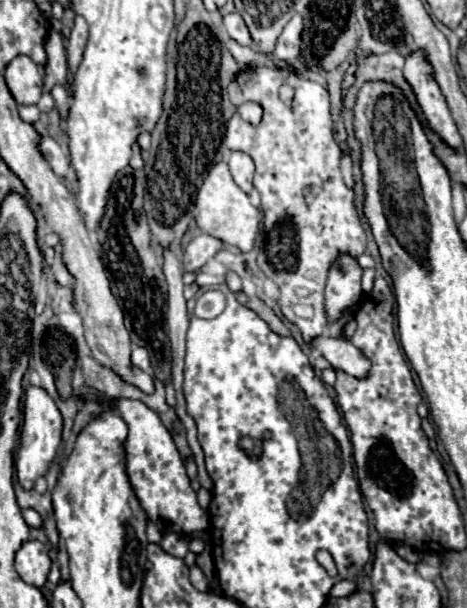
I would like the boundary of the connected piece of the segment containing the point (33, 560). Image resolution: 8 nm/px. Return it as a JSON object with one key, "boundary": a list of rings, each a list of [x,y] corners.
{"boundary":[[[26,541],[16,553],[18,575],[34,587],[44,587],[50,565],[52,561],[40,541]]]}

